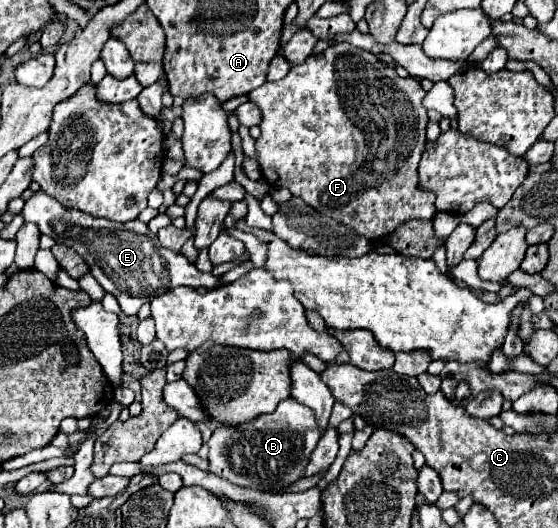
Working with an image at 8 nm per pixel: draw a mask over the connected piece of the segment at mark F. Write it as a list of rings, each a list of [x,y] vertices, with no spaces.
[[[333,43],[331,47],[327,47],[323,53],[319,55],[311,55],[309,59],[305,59],[303,65],[293,67],[281,81],[265,81],[261,87],[257,87],[255,91],[251,91],[249,101],[253,101],[261,113],[263,113],[263,121],[261,121],[261,137],[255,141],[257,145],[257,161],[259,167],[263,171],[263,177],[269,185],[273,187],[285,187],[289,189],[295,197],[301,197],[307,205],[315,207],[317,211],[321,211],[321,215],[333,217],[333,219],[341,219],[347,227],[353,227],[357,233],[365,235],[369,241],[375,239],[383,239],[389,233],[395,231],[397,225],[409,221],[409,219],[433,219],[433,215],[437,213],[435,203],[433,203],[433,195],[429,195],[429,191],[417,191],[417,167],[419,167],[419,159],[421,159],[421,151],[425,147],[425,127],[427,127],[427,109],[421,105],[425,91],[421,87],[421,83],[413,77],[399,77],[391,67],[387,67],[385,63],[381,63],[377,59],[377,55],[363,51],[351,43]]]

